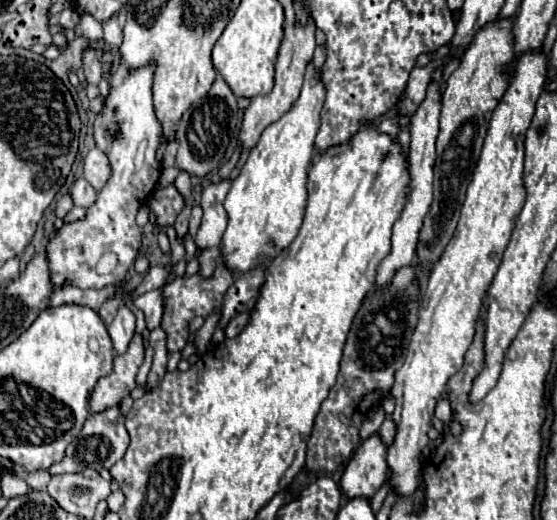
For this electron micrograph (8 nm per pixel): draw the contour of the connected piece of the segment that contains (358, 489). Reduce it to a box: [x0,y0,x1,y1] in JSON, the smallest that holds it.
[340,433,386,497]

